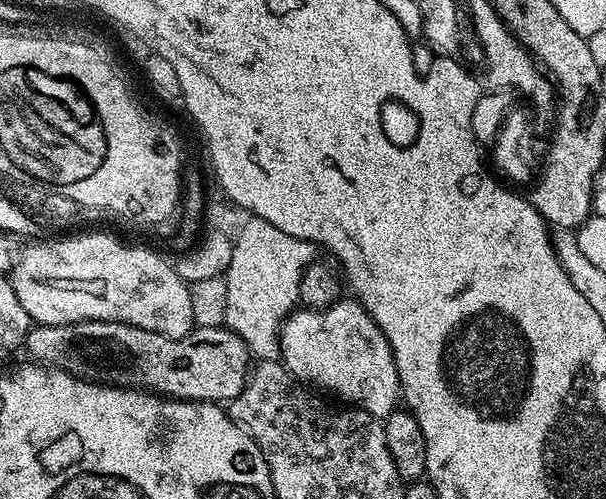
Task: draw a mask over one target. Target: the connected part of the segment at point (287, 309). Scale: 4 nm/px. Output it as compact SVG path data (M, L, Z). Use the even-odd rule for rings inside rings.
M249 218L243 225L238 237L233 240L232 251L230 257L230 263L224 272L224 278L226 280L226 315L225 315L225 326L233 331L234 334L240 335L244 339L246 345L249 347L251 354L257 360L274 361L277 360L281 353L279 351L279 331L282 327L283 322L290 316L290 314L297 308L299 304L299 287L300 279L303 277L303 272L311 264L317 256L317 246L311 244L310 241L304 241L291 237L286 232L281 231L278 227L274 227L272 223L268 223L267 220L260 218Z

